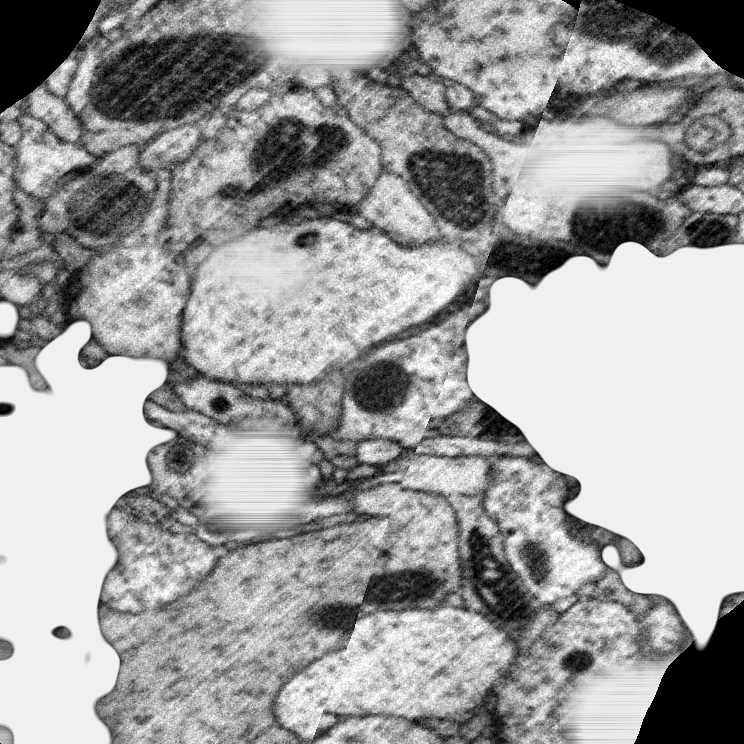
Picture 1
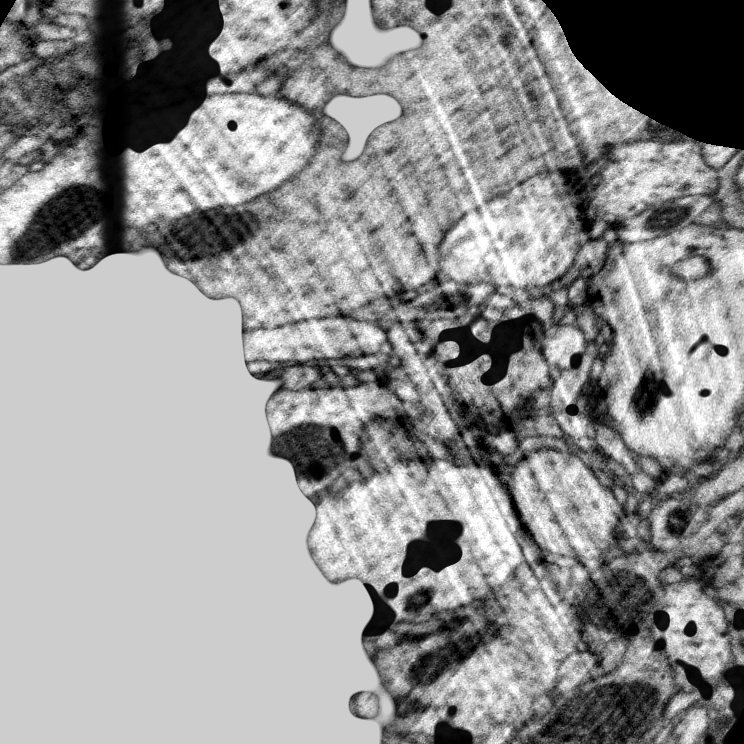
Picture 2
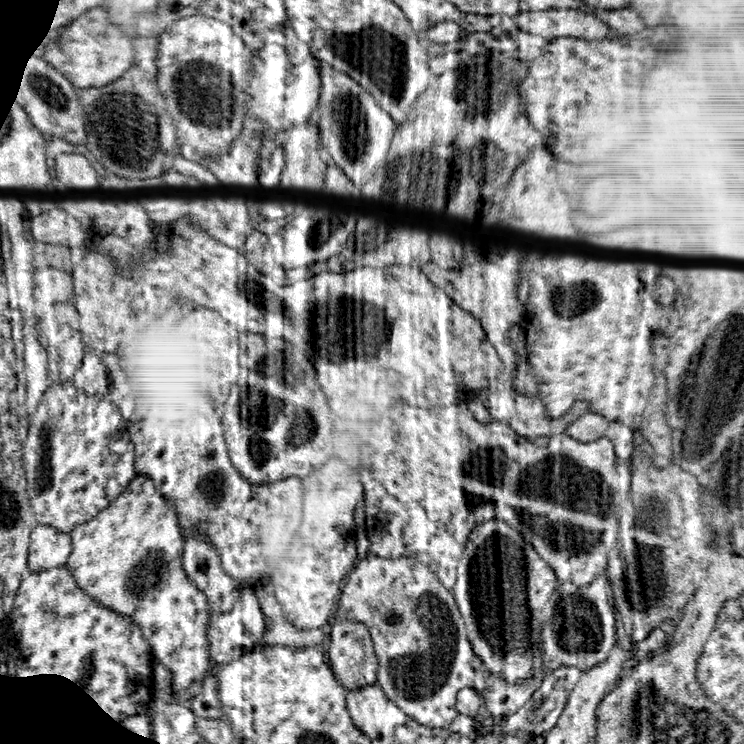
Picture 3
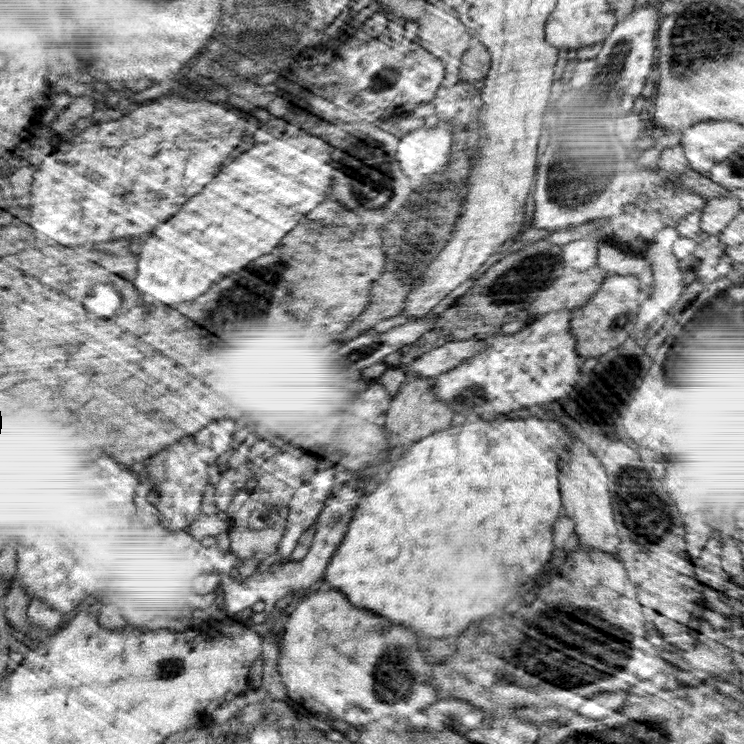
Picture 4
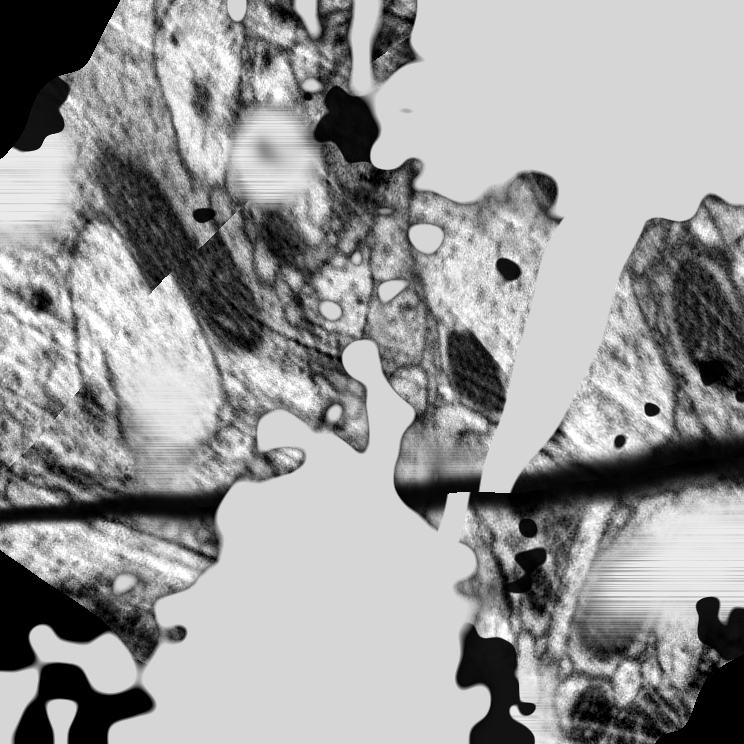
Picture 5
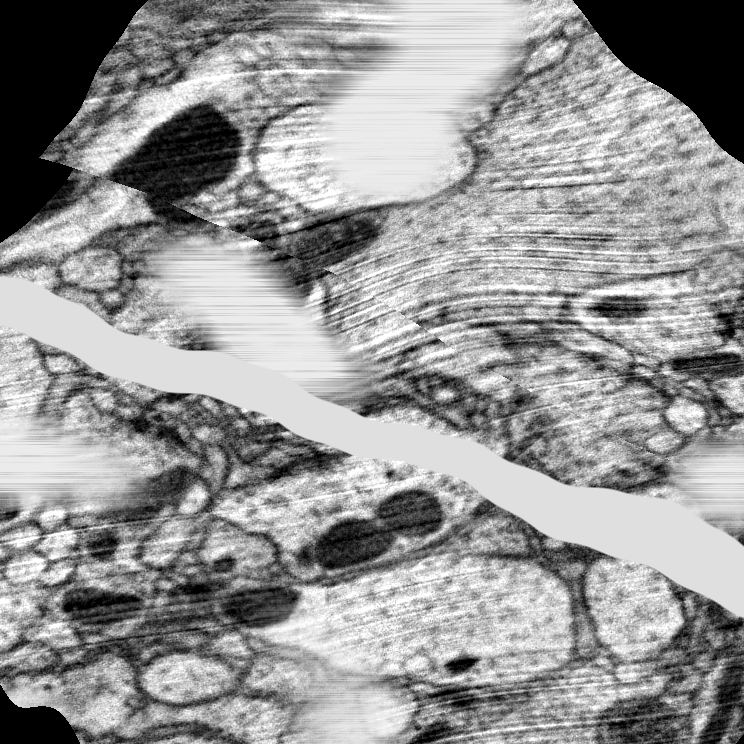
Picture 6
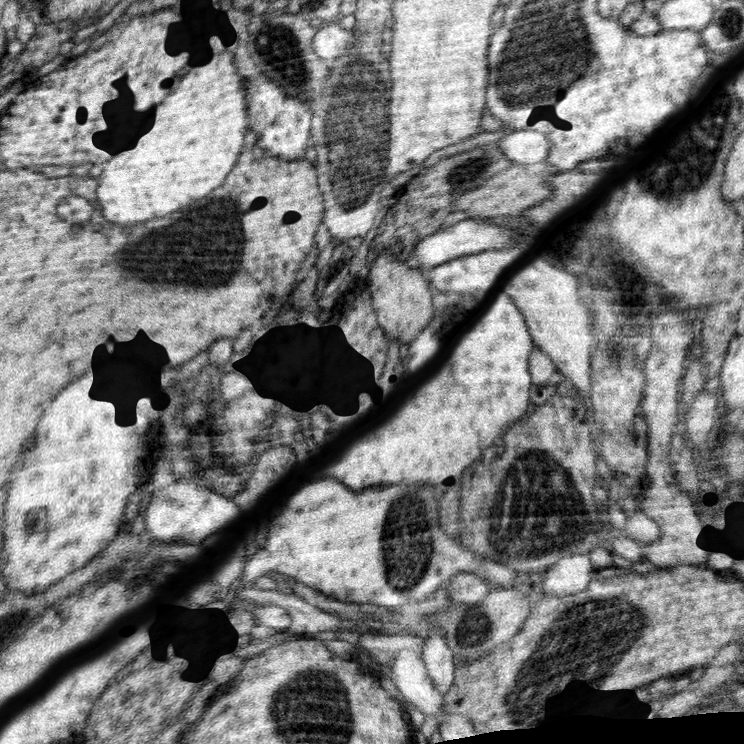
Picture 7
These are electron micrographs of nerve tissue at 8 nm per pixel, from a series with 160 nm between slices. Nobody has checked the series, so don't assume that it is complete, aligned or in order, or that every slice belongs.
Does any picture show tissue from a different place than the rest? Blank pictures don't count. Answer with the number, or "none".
3

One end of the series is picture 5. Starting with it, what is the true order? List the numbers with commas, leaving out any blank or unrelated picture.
5, 7, 4, 1, 2, 6

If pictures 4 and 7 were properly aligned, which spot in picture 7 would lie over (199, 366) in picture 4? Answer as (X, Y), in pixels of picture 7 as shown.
(187, 284)

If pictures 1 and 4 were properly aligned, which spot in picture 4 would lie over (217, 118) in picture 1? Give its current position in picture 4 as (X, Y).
(568, 725)

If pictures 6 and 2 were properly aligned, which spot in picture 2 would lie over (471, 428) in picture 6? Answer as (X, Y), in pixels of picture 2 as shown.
(350, 398)

